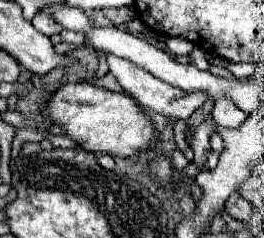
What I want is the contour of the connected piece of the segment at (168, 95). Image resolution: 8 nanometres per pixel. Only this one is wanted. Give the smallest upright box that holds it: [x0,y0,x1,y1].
[106,53,206,119]

